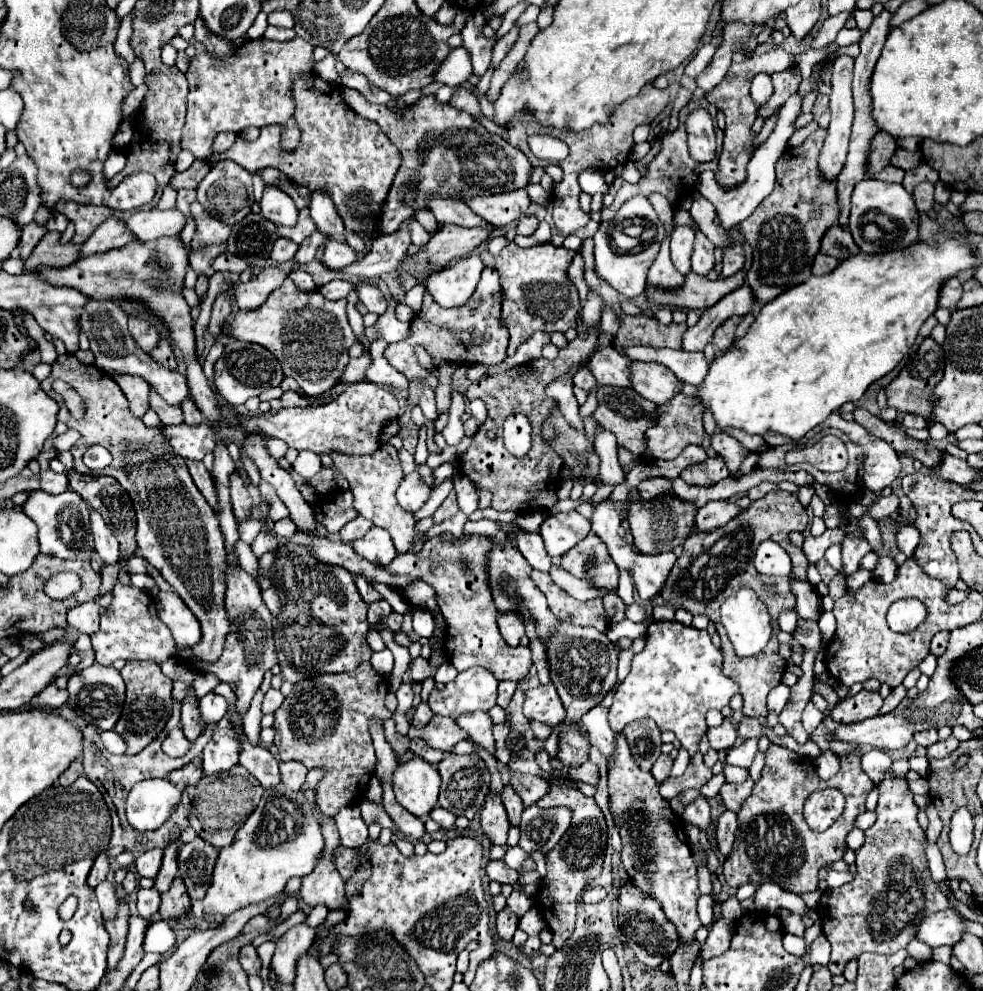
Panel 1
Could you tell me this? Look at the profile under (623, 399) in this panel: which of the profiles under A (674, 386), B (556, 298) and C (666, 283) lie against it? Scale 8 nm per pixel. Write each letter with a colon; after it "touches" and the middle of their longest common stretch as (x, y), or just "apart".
A: touches (644, 397)
B: apart
C: apart

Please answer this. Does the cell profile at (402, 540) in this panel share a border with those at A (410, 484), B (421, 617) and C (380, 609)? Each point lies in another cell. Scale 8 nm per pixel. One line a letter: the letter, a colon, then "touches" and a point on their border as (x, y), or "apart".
A: touches (398, 501)
B: apart
C: apart

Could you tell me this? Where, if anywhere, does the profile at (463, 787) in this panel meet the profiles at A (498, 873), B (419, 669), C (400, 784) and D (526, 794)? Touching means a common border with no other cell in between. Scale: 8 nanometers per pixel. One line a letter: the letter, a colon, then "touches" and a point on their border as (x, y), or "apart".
A: apart
B: apart
C: touches (440, 784)
D: apart

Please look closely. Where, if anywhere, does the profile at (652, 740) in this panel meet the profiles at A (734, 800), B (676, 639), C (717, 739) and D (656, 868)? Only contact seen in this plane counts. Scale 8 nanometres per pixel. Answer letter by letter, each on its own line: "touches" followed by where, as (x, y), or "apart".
A: apart
B: touches (643, 719)
C: apart
D: touches (631, 755)

